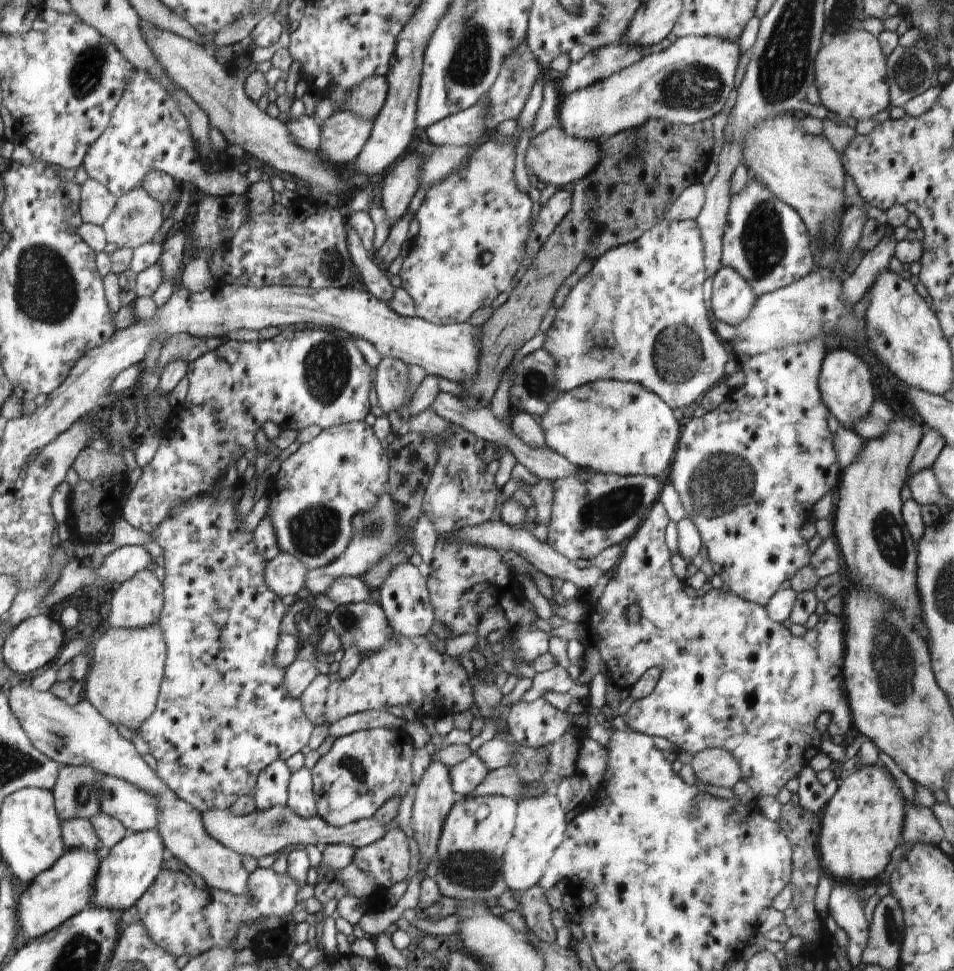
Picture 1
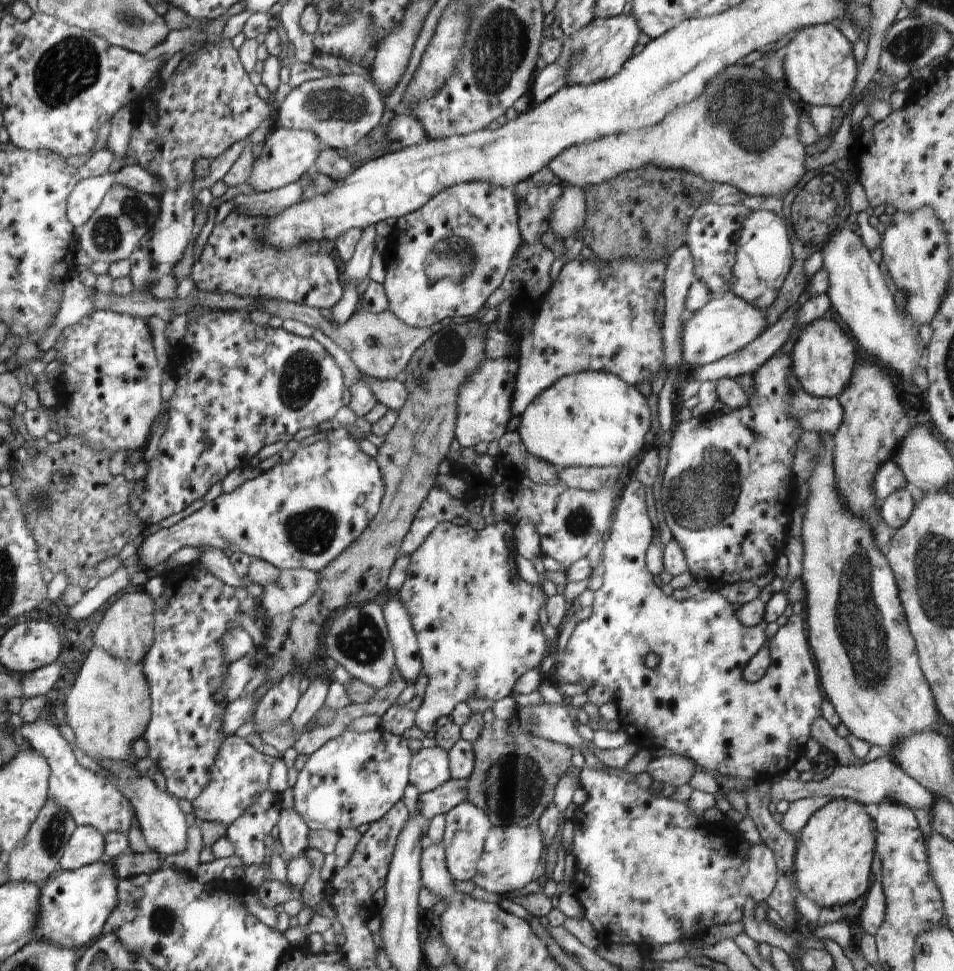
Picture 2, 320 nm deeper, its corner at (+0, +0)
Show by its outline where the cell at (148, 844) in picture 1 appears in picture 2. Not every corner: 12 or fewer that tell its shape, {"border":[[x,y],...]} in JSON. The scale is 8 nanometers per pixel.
{"border":[[96,861],[40,886],[36,938],[79,949],[118,906],[118,872]]}

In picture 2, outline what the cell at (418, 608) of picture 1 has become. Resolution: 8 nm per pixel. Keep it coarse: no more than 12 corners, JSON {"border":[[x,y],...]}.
{"border":[[399,599],[383,615],[395,666],[408,684],[422,672],[416,633]]}

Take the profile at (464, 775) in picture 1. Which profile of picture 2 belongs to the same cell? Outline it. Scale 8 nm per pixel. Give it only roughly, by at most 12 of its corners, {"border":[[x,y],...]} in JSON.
{"border":[[422,747],[410,784],[425,793],[451,779],[448,753]]}

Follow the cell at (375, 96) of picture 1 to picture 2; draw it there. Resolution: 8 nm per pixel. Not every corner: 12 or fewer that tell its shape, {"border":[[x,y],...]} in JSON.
{"border":[[358,74],[294,87],[277,107],[283,129],[315,132],[341,153],[384,114]]}

